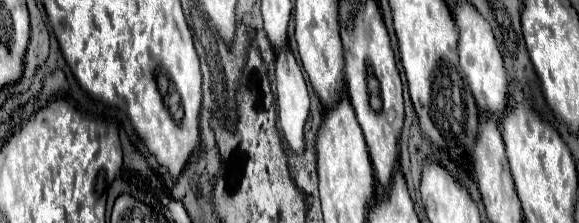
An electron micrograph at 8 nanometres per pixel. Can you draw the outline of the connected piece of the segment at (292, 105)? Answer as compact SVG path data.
M290 48L276 56L276 102L278 122L288 148L296 154L304 152L304 126L310 114L310 100L302 70Z

